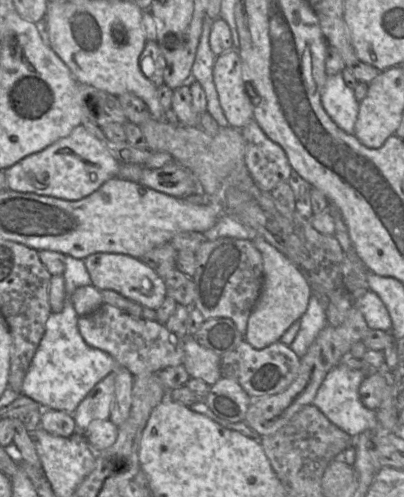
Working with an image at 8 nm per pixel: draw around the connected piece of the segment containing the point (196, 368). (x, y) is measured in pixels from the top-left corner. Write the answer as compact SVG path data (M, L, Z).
M187 335L184 339L182 364L190 377L201 379L210 386L222 377L221 357L201 346L193 335Z

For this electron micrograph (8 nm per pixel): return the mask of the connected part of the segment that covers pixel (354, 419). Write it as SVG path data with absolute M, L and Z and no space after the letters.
M338 364L328 372L312 402L333 424L353 438L378 428L376 411L366 408L360 400L359 388L367 375L367 371Z

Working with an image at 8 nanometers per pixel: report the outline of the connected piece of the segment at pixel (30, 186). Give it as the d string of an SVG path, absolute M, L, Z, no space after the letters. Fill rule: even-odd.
M82 125L40 152L31 154L5 171L7 187L21 193L34 193L58 199L77 201L117 177L120 163L107 147Z

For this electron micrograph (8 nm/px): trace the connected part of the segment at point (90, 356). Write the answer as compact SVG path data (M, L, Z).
M66 255L63 277L66 290L64 307L61 312L50 314L45 333L24 378L21 393L32 398L43 409L73 414L95 385L116 369L117 363L108 353L87 345L78 330L79 316L70 297L78 287L91 285L83 259Z

